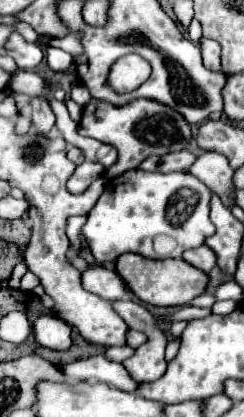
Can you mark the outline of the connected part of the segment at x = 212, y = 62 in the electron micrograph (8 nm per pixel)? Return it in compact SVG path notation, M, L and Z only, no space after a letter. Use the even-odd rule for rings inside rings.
M200 39L200 51L208 69L220 69L220 45L216 45L216 41Z

